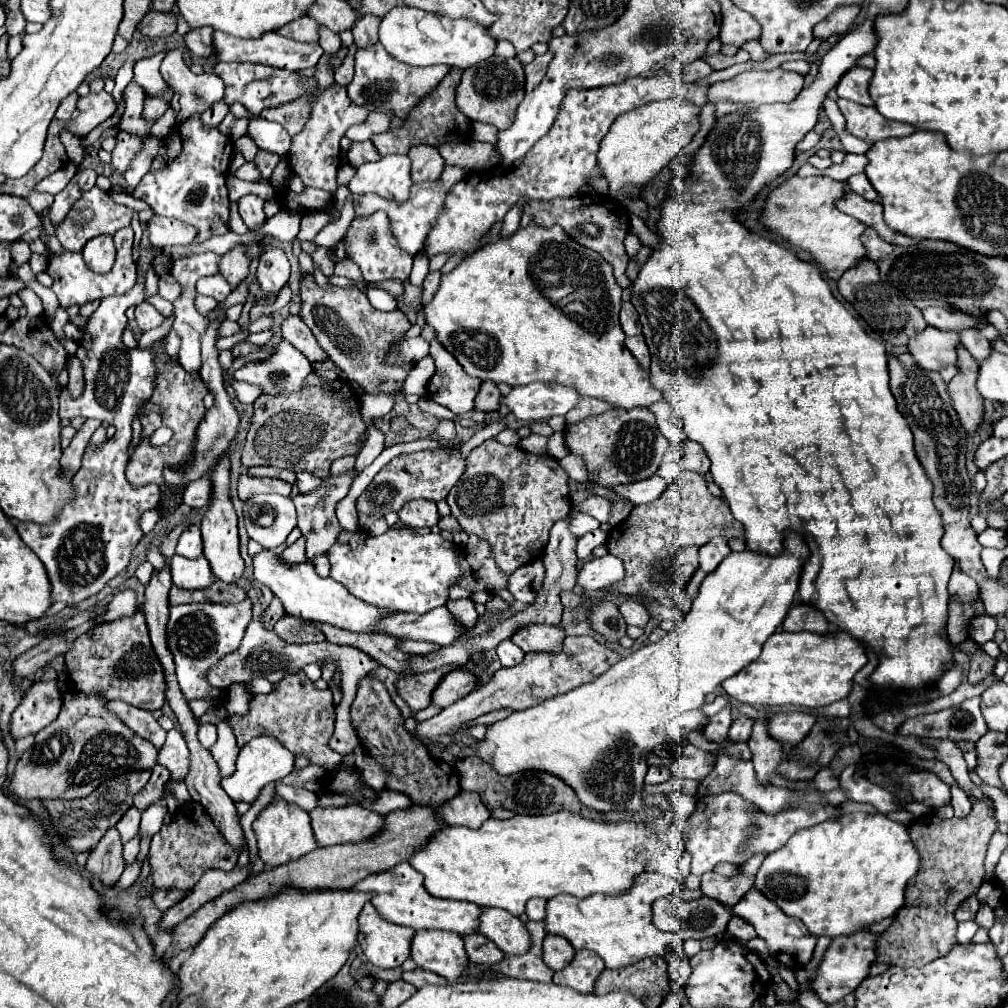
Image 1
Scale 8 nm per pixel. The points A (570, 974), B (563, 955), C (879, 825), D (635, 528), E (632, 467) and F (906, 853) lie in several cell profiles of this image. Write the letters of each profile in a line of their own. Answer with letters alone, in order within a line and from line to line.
A
B
C F
D
E

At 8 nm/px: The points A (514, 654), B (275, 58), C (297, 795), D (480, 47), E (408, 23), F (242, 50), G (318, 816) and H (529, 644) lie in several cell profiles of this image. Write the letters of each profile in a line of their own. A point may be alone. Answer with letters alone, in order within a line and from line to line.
A
B F
C
D E
G
H

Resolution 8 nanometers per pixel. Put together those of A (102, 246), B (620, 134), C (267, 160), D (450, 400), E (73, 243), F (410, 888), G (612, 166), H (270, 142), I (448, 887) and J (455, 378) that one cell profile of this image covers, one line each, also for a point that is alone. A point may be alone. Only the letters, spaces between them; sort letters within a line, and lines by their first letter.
A
B G
C
D J
E
F
H
I

